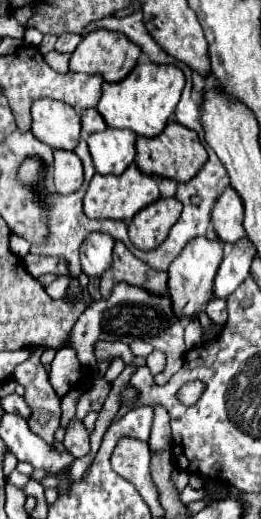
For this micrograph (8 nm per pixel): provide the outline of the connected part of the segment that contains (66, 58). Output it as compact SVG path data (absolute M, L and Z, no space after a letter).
M50 51L46 55L46 63L58 71L58 73L68 73L68 63L70 63L70 53L58 53L58 51Z

